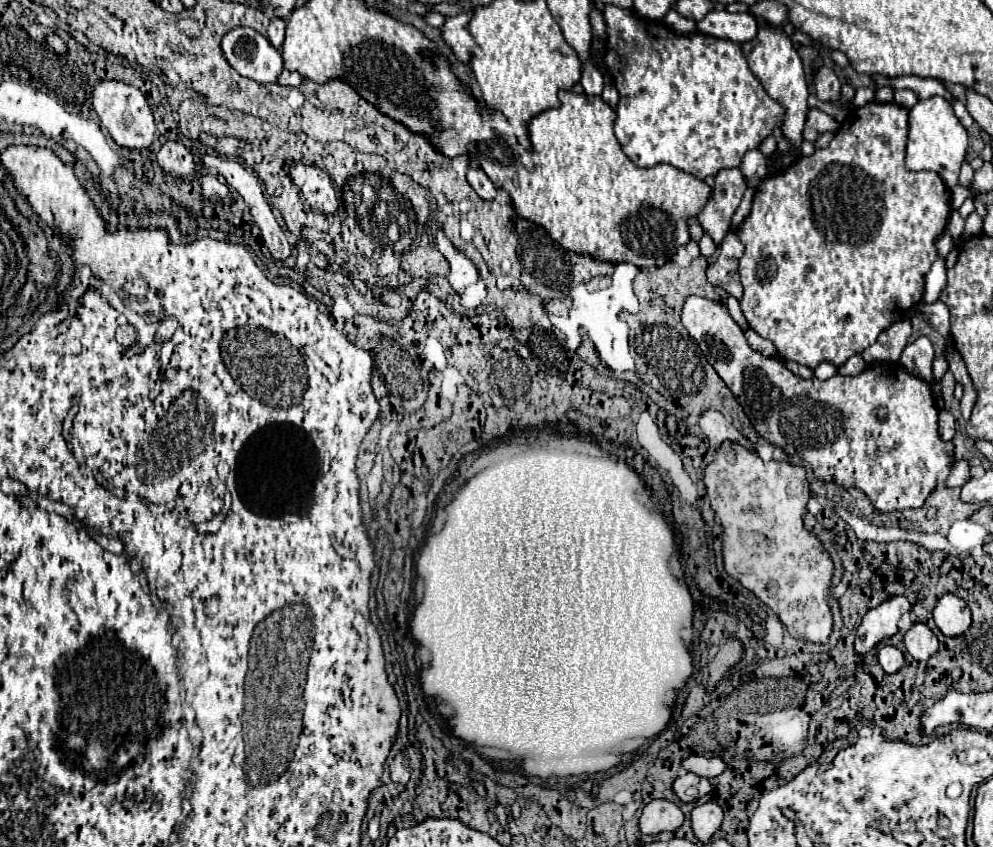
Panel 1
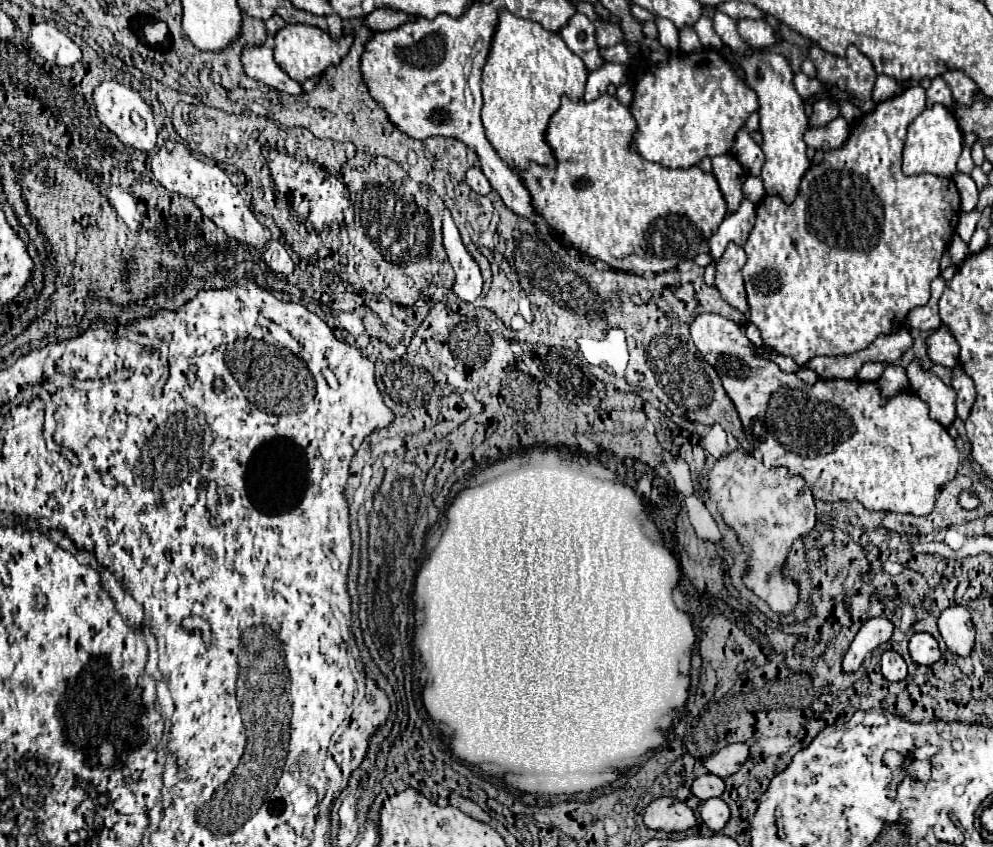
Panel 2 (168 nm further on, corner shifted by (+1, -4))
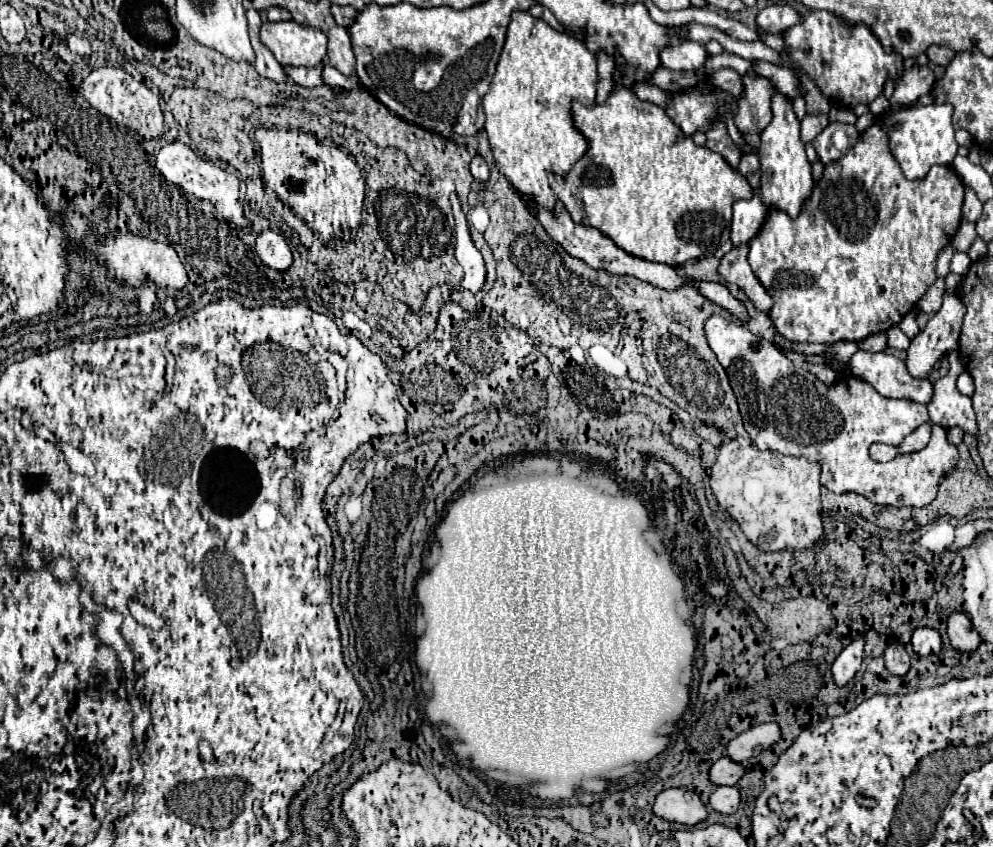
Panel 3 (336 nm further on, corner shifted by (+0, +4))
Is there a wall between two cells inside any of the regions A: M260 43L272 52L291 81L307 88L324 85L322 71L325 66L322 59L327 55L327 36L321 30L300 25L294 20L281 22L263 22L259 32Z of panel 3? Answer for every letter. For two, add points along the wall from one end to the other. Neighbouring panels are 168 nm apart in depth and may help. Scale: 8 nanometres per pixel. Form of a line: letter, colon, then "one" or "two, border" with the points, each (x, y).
A: two, border (321, 62), (319, 61), (311, 67), (306, 65), (289, 65), (285, 67)

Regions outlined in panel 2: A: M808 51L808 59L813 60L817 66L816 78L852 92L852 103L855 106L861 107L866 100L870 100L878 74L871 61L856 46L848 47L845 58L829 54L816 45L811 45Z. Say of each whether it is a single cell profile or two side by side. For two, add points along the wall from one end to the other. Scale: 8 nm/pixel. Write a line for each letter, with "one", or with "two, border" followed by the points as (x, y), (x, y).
A: one

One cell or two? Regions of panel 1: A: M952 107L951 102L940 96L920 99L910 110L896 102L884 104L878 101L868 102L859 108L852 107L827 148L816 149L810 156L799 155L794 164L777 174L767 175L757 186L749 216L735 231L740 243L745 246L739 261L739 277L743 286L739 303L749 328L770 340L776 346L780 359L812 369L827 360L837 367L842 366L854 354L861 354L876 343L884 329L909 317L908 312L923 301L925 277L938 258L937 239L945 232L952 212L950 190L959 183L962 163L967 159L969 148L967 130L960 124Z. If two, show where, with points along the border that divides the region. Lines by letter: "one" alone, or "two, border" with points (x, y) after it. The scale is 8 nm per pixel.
A: two, border (909, 110), (907, 142), (904, 147), (905, 166), (913, 171), (934, 171), (950, 188)

